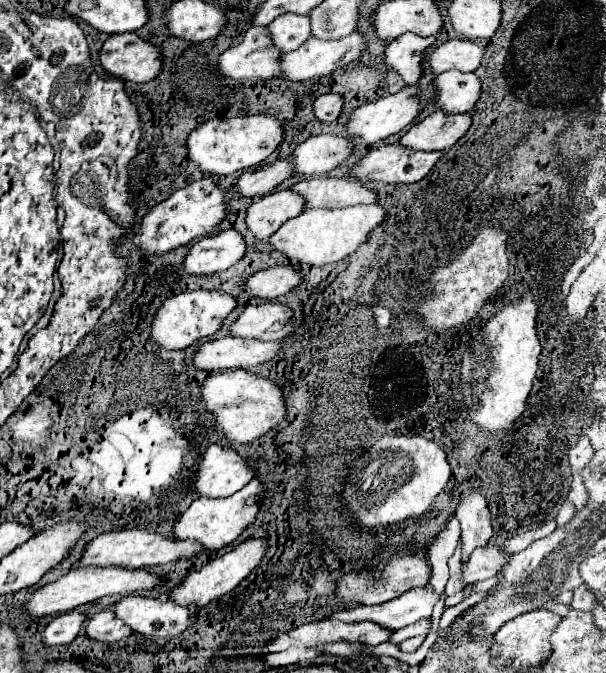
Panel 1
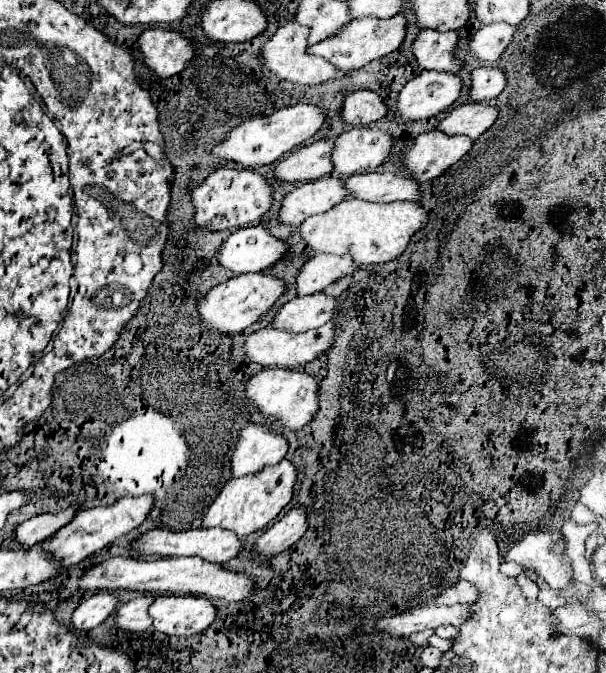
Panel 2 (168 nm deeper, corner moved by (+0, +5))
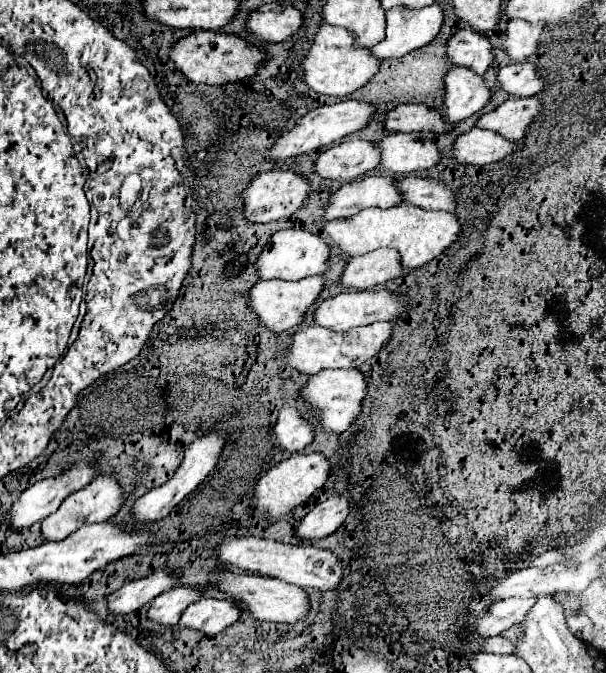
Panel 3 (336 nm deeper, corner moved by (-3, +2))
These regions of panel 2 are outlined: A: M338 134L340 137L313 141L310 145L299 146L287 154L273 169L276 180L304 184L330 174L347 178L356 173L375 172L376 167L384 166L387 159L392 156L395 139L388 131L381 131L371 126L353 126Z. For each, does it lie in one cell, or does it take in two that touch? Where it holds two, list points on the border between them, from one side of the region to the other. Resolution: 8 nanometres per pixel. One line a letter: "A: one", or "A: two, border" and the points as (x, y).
A: two, border (334, 137), (334, 146), (331, 150), (333, 173)

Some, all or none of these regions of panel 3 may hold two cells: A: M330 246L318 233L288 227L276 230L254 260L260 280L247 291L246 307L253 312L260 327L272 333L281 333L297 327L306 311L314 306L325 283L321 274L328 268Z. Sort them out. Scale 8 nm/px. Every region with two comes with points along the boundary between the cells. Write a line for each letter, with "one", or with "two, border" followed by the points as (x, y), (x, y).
A: two, border (320, 275), (309, 275), (299, 279), (282, 279), (279, 277), (260, 279)

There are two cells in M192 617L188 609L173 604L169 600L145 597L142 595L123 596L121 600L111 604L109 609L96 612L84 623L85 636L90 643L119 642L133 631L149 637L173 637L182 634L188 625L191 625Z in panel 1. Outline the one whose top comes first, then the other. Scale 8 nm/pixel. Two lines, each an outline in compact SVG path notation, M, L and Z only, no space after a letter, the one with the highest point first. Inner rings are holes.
M140 594L123 596L111 604L109 610L132 631L149 637L179 636L192 621L188 609L169 600L155 600Z
M105 609L91 615L84 623L85 636L90 643L119 642L133 633L132 629L116 618L112 610Z

